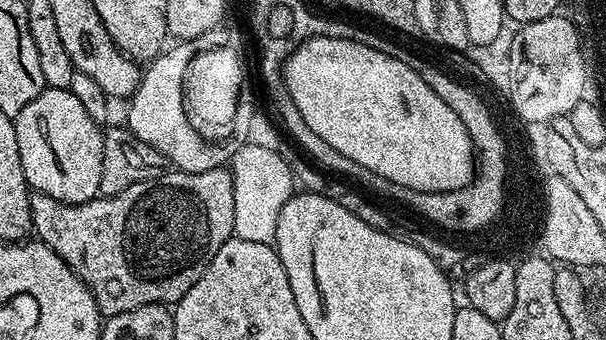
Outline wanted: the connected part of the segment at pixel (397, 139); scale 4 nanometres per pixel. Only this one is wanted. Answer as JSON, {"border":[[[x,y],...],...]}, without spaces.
{"border":[[[334,34],[313,36],[309,40],[302,41],[302,44],[286,57],[284,79],[292,102],[296,102],[296,110],[300,110],[300,118],[304,118],[304,122],[308,122],[308,130],[312,130],[312,134],[324,138],[324,142],[328,142],[328,146],[332,146],[332,150],[340,150],[340,154],[344,154],[344,158],[352,158],[352,162],[367,168],[371,176],[379,176],[388,182],[411,188],[417,192],[454,192],[474,179],[476,153],[468,130],[464,130],[464,122],[460,122],[460,118],[456,118],[456,110],[452,110],[452,106],[448,106],[448,102],[444,102],[444,98],[440,98],[440,94],[436,94],[436,90],[432,90],[432,86],[428,86],[426,77],[421,76],[412,65],[404,63],[399,58],[389,56],[387,53],[373,49],[372,46],[364,45],[360,41],[346,36],[345,38],[334,36]]]}

